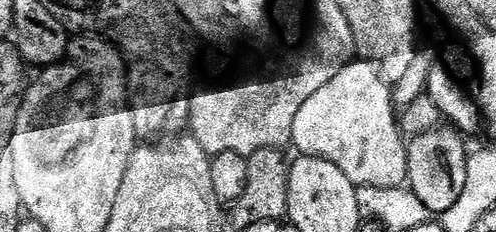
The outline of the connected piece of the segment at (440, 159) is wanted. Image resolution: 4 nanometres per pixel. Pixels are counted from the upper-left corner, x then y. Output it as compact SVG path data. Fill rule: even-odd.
M447 129L414 137L407 146L408 185L417 194L426 211L433 213L434 210L437 216L442 216L459 200L467 184L466 139L456 129Z

